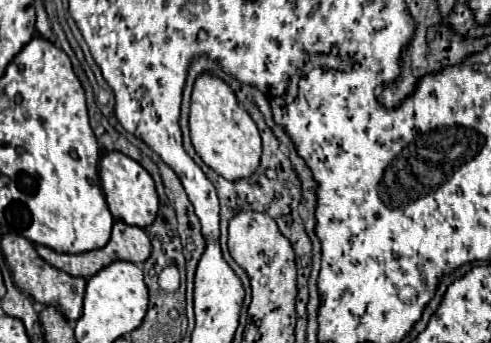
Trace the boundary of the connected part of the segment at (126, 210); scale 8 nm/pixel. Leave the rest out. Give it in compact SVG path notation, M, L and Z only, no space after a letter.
M107 152L99 160L99 178L107 206L115 220L123 220L141 228L147 228L153 222L159 210L159 198L155 192L153 178L139 162L125 156L123 152Z

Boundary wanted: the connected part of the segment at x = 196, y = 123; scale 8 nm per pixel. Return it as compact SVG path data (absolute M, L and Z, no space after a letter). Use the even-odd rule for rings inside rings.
M209 74L197 78L191 96L189 126L195 152L219 176L233 182L249 178L259 168L259 156L261 156L259 130L251 120L251 116L245 112L245 108L239 106L235 94L223 80Z

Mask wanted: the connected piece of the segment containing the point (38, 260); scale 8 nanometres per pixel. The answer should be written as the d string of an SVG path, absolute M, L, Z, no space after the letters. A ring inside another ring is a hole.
M3 234L1 238L1 250L11 266L11 274L13 280L17 282L17 286L21 286L21 290L25 290L25 294L33 296L37 302L41 304L51 304L57 306L57 310L71 322L75 322L81 316L83 310L83 294L85 294L85 280L79 276L71 276L59 268L53 268L51 264L47 264L37 252L31 240L23 238L21 234Z

